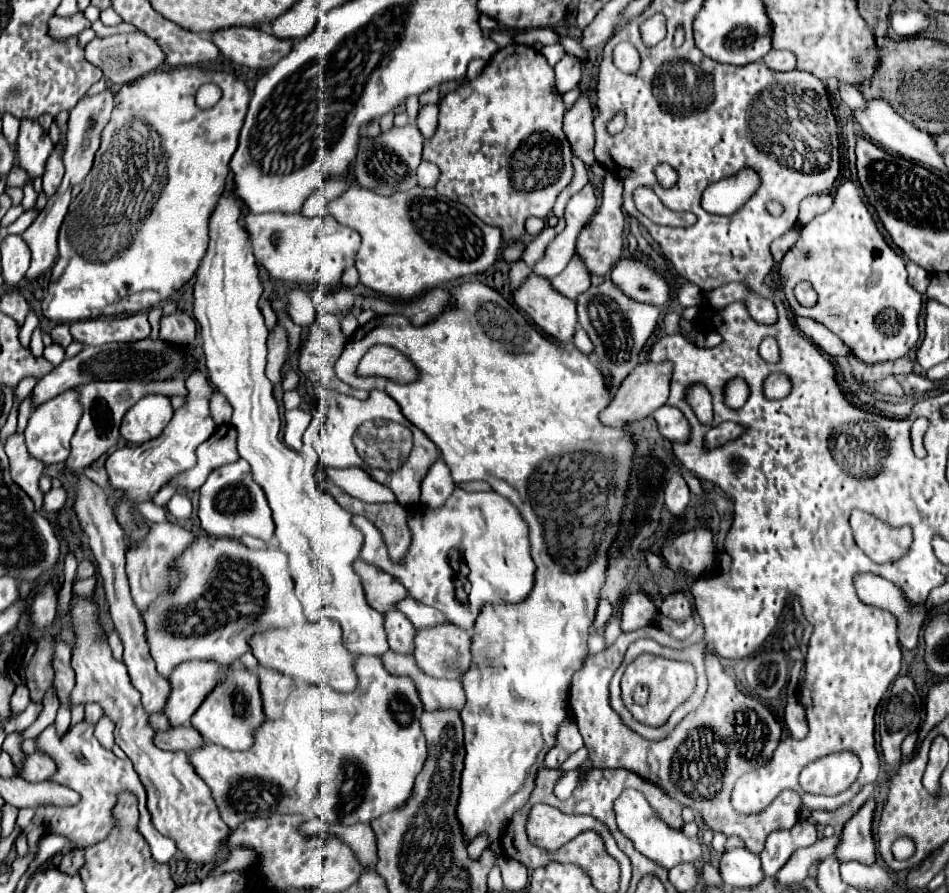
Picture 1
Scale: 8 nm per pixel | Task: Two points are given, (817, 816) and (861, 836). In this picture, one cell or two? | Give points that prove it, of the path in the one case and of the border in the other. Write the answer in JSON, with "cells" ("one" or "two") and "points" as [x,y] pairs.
{"cells":"two","points":[[840,830],[843,829],[844,824],[869,799],[873,798]]}

